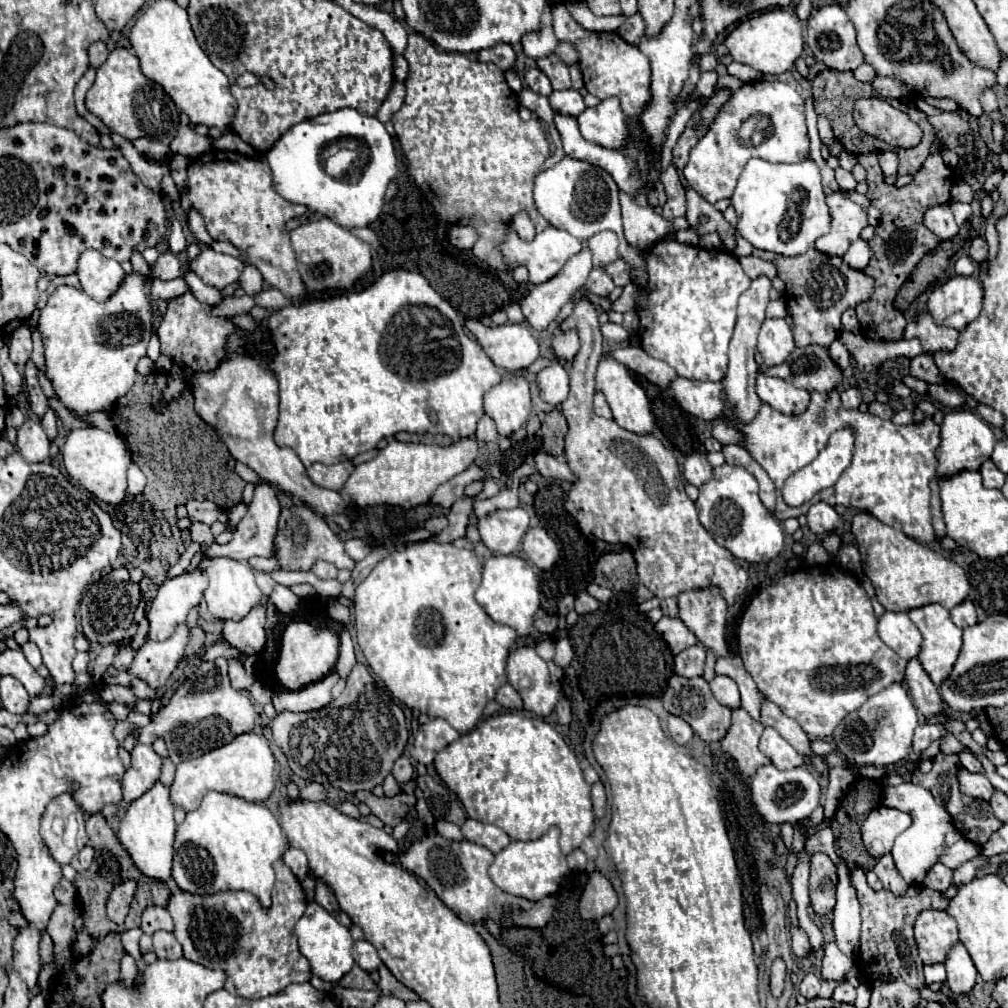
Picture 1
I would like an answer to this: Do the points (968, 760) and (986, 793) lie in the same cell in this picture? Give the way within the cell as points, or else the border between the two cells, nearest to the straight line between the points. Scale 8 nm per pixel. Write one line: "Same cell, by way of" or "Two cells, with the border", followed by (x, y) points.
Two cells, with the border (960, 767), (966, 768), (969, 772), (972, 773), (985, 774)

